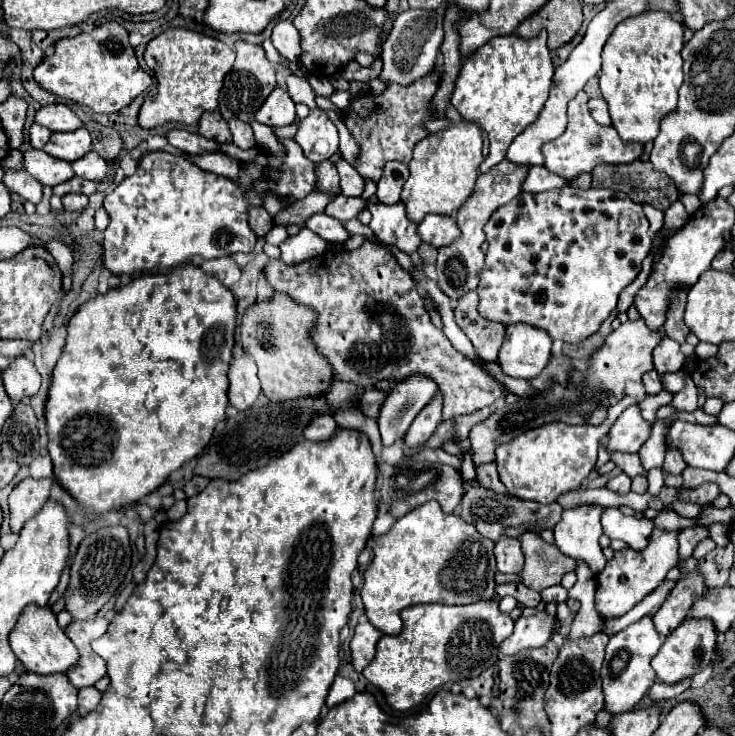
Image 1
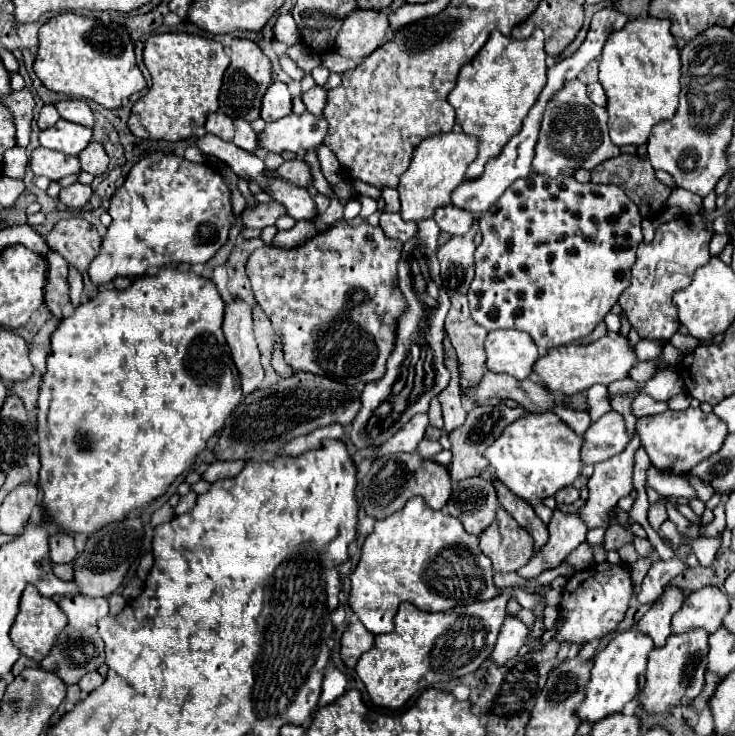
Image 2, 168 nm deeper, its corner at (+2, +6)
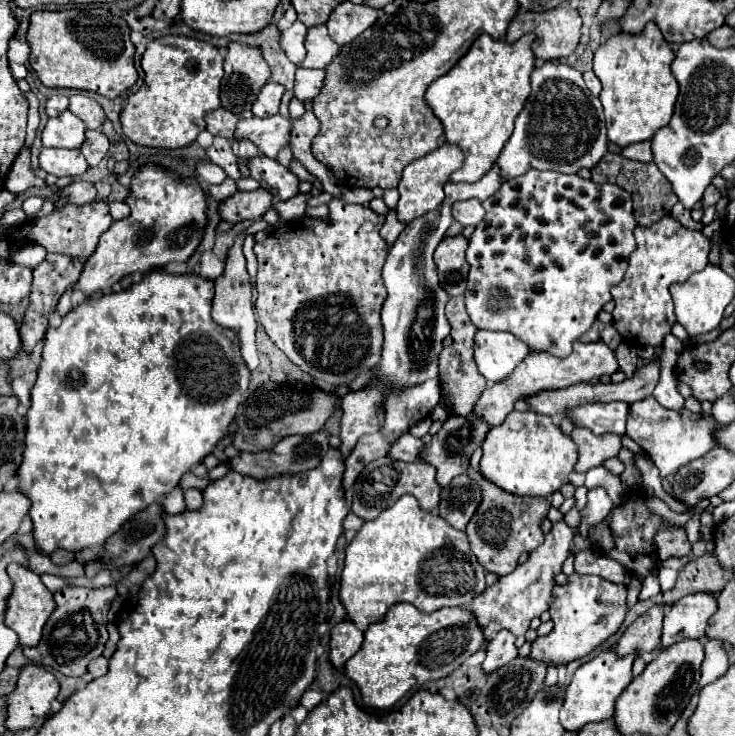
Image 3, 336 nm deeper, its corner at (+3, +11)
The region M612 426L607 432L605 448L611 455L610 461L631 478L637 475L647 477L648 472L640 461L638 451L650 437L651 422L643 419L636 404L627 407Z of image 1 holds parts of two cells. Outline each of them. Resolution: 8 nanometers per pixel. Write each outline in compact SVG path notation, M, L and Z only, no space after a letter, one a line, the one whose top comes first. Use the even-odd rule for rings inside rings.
M638 405L627 407L607 432L606 451L609 454L638 454L650 437L652 424L641 416Z
M636 453L632 454L610 454L611 459L616 467L622 469L625 474L629 475L629 477L637 477L637 475L642 475L643 477L647 477L647 470L643 467L643 464L640 461L639 455Z

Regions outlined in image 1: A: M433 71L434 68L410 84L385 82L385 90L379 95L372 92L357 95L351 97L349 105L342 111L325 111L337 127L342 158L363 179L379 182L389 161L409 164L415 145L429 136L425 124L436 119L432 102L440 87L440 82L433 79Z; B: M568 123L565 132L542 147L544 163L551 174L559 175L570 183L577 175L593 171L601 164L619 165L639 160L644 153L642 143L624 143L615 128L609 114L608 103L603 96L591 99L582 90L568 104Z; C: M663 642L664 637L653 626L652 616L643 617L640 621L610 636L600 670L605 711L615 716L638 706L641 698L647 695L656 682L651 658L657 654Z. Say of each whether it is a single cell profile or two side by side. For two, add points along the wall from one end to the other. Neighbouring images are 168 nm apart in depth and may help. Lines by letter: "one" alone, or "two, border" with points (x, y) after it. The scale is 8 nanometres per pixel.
A: two, border (340, 112), (341, 120), (358, 146), (358, 153), (352, 165)
B: two, border (589, 97), (587, 101), (589, 113), (600, 124), (611, 125)
C: one

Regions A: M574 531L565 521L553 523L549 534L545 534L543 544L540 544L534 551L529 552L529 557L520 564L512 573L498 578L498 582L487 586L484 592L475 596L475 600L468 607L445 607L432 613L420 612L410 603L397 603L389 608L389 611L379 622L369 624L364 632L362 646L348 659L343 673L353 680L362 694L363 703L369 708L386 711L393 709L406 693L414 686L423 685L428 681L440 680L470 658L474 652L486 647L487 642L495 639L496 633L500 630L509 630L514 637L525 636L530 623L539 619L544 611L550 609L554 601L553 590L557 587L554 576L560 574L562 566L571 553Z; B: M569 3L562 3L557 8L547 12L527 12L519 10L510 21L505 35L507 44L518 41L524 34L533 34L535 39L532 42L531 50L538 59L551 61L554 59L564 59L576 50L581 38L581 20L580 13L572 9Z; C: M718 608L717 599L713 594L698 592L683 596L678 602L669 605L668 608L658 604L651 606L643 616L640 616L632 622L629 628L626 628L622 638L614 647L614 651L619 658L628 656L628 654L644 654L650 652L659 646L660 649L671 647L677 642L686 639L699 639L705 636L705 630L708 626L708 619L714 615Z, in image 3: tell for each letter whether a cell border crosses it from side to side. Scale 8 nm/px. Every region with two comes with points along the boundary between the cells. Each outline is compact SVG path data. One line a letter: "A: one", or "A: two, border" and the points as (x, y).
A: two, border (467, 607), (475, 618), (486, 642)
B: one
C: two, border (666, 608), (663, 615), (659, 645)

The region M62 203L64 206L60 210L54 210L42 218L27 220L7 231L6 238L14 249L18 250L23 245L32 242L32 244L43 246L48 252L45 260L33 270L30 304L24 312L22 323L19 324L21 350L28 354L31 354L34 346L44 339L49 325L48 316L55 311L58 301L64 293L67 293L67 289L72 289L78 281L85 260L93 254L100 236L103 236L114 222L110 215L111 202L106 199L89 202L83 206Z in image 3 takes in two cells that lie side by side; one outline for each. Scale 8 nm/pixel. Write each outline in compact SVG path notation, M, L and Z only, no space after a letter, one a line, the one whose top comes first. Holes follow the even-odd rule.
M102 199L83 206L62 203L64 206L60 210L54 210L42 218L27 220L7 231L6 238L11 247L18 250L23 245L32 242L32 244L43 246L48 253L65 254L85 262L96 250L100 236L103 236L114 222L110 215L111 202Z
M48 253L45 260L38 264L33 270L33 282L31 285L31 293L29 295L29 306L24 312L24 319L19 324L19 336L21 338L21 350L32 353L32 349L40 340L45 337L45 332L48 327L48 316L55 311L58 301L67 293L67 289L72 289L75 282L78 281L84 261L73 259L72 256L59 253Z

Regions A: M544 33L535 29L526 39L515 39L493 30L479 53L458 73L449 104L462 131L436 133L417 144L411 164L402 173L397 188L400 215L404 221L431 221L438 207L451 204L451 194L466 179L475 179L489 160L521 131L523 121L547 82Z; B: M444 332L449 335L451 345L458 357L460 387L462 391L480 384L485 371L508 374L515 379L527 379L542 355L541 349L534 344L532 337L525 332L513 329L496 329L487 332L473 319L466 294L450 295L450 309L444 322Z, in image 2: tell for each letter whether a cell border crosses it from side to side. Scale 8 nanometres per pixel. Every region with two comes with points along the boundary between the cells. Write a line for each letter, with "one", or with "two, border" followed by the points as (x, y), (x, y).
A: two, border (461, 131), (472, 135), (477, 140), (477, 154), (466, 169), (466, 177)
B: two, border (488, 332), (483, 343), (486, 369)

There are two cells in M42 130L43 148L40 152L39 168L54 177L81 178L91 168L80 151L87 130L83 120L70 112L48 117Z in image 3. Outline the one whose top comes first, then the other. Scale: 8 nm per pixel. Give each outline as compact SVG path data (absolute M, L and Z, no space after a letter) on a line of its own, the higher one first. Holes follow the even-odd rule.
M66 109L60 116L48 117L47 121L41 133L44 147L80 149L87 130L81 118Z
M41 148L39 168L54 177L81 178L91 168L80 149Z

